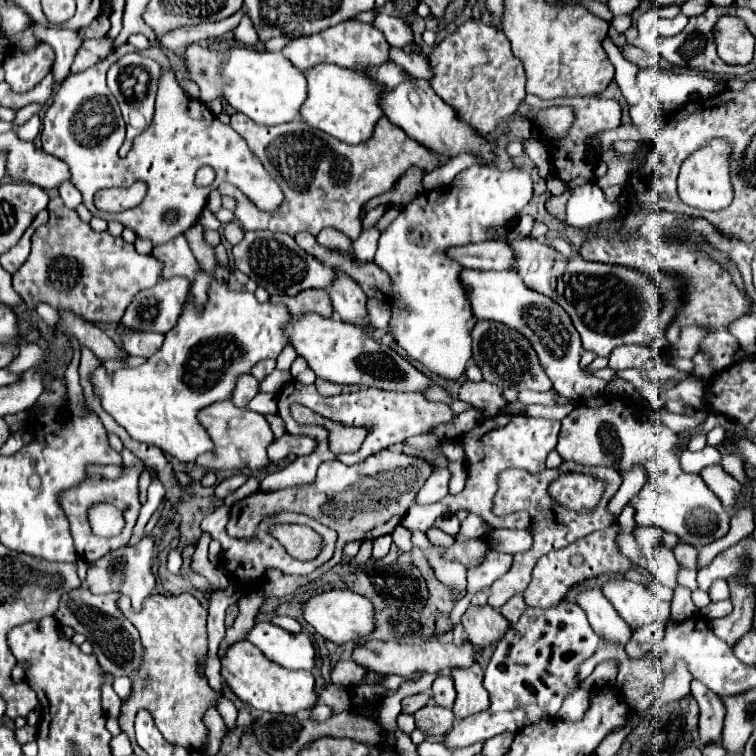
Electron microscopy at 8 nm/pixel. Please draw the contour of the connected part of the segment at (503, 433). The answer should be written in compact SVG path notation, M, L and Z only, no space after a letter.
M498 414L494 418L488 418L480 422L474 430L464 434L460 440L464 444L466 452L466 466L468 466L468 482L466 488L456 494L456 496L446 496L444 500L436 502L434 506L424 506L424 508L410 508L408 514L402 520L402 526L408 530L420 530L426 532L436 518L454 514L456 510L464 508L468 512L474 512L482 516L492 528L528 528L530 526L530 516L528 512L514 512L508 516L492 516L492 496L496 496L496 480L500 472L508 468L524 468L528 472L540 472L544 470L546 454L556 446L556 436L560 430L560 422L554 420L544 420L544 418L530 418L526 414L516 414L516 416L506 416Z

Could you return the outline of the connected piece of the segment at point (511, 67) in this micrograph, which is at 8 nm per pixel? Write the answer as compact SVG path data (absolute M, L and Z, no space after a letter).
M468 20L454 34L438 42L428 60L434 70L432 90L480 134L492 132L498 120L512 114L526 96L522 64L512 56L508 38L490 24Z

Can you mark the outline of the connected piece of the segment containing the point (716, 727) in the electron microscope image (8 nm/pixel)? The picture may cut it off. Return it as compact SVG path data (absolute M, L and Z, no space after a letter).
M698 680L692 682L692 696L700 706L700 738L702 742L716 742L722 736L724 726L724 702Z

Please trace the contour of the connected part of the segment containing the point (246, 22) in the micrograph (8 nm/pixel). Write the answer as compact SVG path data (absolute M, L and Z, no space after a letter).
M242 8L242 20L240 20L238 28L234 30L234 36L236 36L236 40L240 40L240 42L246 44L246 46L254 46L254 44L258 42L258 36L256 36L254 24L252 24L252 20L250 20L246 8Z

